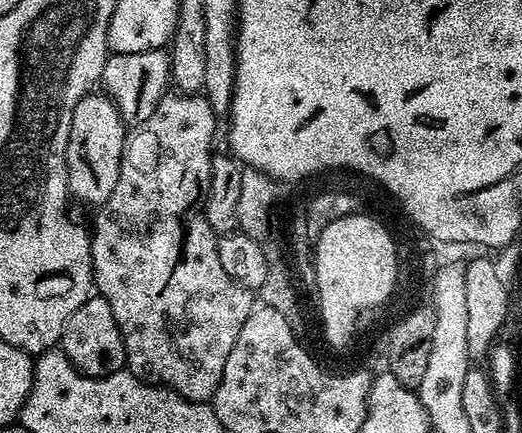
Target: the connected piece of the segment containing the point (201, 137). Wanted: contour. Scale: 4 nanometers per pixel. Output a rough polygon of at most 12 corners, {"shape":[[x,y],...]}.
{"shape":[[165,93],[99,207],[92,276],[127,369],[191,402],[253,291],[204,200],[218,116]]}

